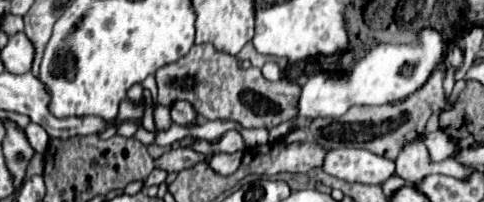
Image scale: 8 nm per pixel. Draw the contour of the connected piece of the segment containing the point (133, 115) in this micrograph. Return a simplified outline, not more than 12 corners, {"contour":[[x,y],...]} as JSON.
{"contour":[[123,101],[119,117],[113,125],[123,121],[139,121],[143,117],[143,103],[133,105]]}

